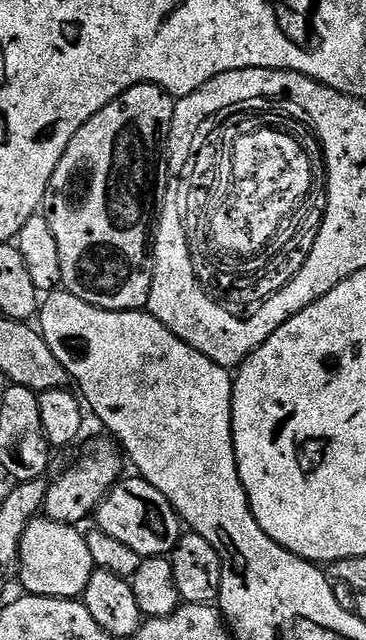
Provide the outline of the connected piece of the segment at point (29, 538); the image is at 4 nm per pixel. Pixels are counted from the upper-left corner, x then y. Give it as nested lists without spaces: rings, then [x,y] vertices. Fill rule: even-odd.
[[[37,518],[26,526],[20,543],[18,581],[30,596],[57,596],[63,600],[83,597],[86,582],[90,582],[92,559],[86,535],[79,527],[59,524],[47,518]]]

